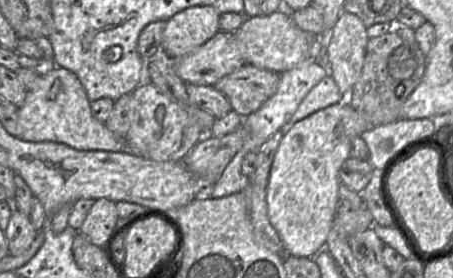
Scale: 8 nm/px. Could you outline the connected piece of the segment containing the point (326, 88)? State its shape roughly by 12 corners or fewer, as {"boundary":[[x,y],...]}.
{"boundary":[[328,74],[301,101],[291,126],[314,112],[346,102]]}

